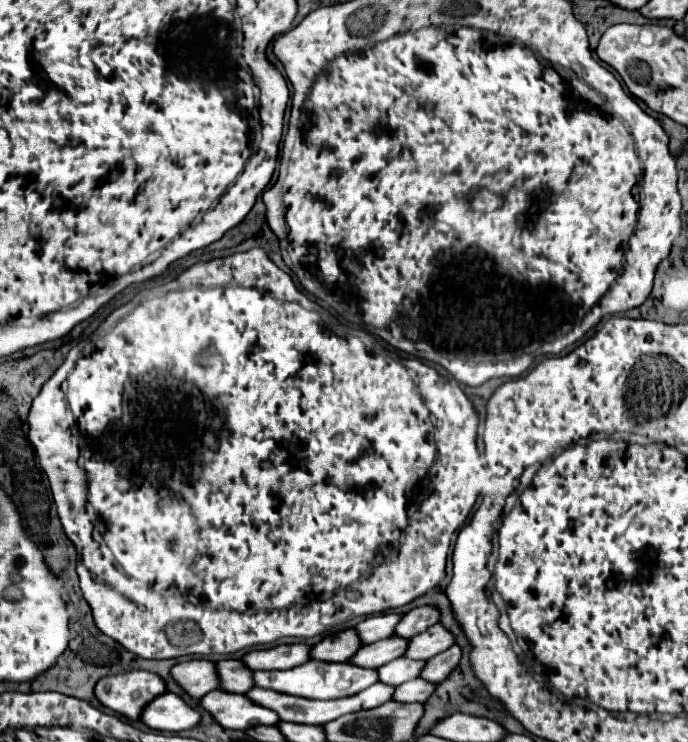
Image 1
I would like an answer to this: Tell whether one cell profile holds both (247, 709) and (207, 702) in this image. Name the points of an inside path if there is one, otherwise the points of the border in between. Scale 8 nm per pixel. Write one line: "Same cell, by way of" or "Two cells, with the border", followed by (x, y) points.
Same cell, by way of (245, 711)

